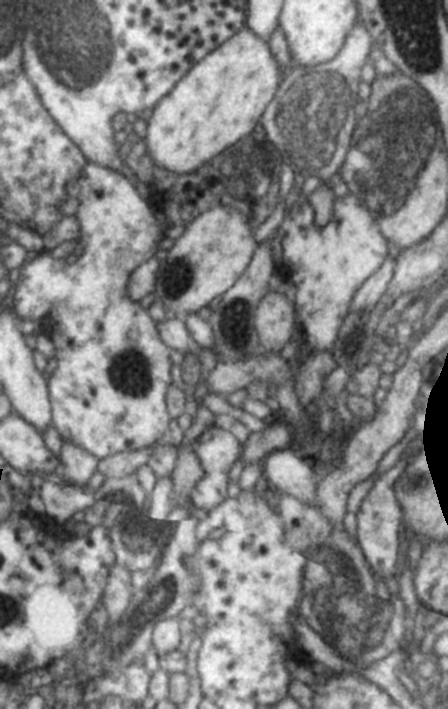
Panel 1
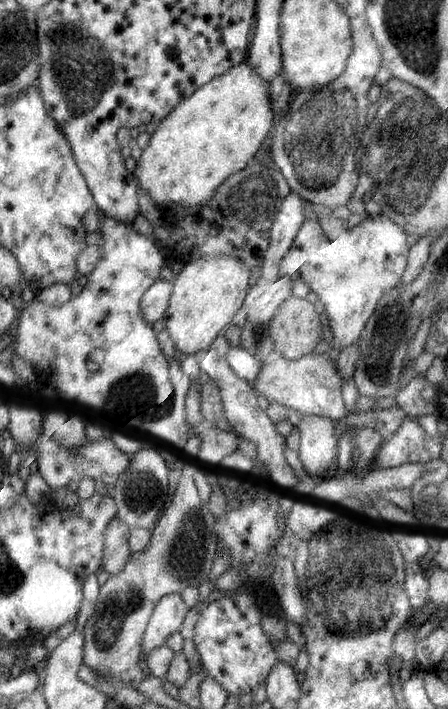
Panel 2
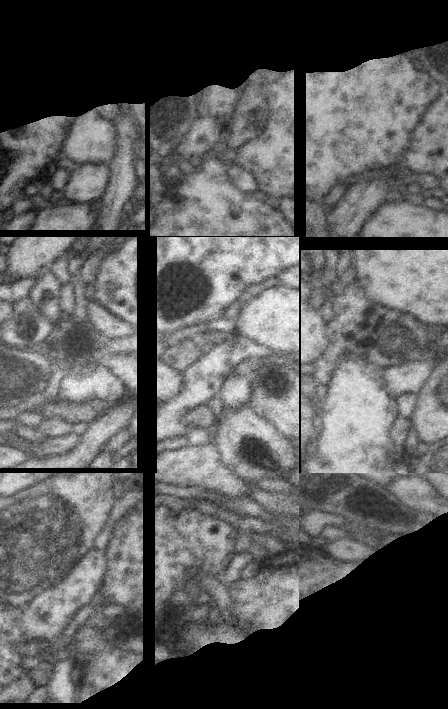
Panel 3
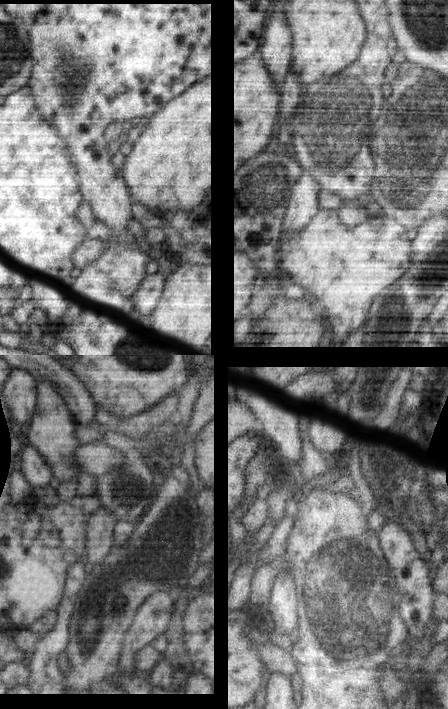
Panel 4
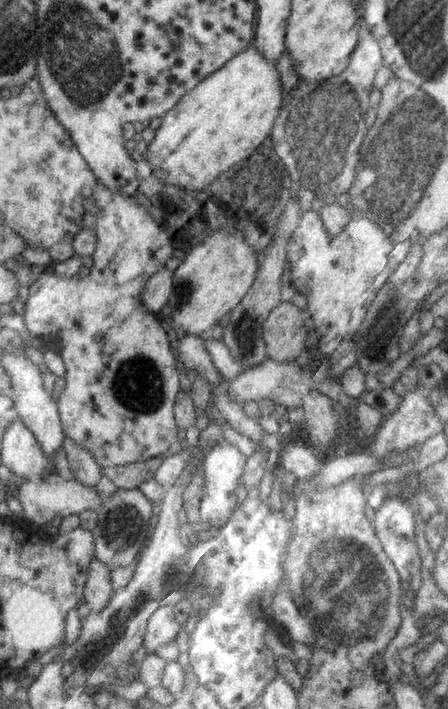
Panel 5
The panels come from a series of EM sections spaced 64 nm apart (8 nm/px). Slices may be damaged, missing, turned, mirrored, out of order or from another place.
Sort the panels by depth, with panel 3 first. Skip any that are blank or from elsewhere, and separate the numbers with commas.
3, 4, 2, 5, 1

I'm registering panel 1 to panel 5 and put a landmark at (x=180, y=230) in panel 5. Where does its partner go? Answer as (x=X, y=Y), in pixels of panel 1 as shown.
(x=172, y=216)

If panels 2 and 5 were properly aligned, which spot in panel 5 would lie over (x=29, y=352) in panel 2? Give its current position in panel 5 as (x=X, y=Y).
(x=38, y=325)

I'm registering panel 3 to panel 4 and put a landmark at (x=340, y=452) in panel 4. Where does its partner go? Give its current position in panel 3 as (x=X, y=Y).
(x=164, y=488)

